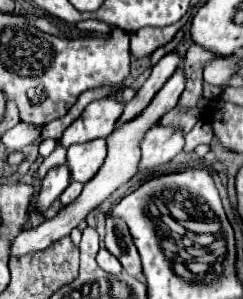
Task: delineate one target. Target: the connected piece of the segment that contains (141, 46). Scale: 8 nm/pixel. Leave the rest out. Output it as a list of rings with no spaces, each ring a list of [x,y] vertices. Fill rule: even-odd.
[[[173,26],[167,28],[141,28],[131,34],[131,54],[133,56],[149,56],[159,46],[167,44],[173,38]]]

